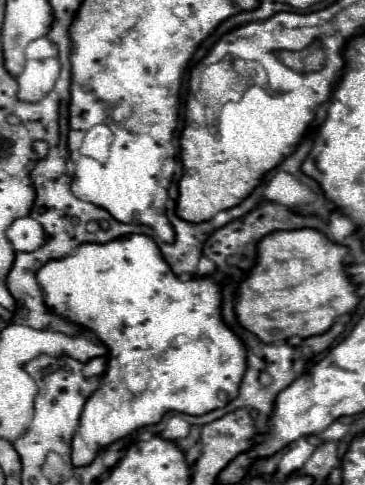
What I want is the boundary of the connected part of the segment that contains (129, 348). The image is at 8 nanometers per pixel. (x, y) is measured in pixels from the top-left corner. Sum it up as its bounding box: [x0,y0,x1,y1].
[38,235,246,467]

